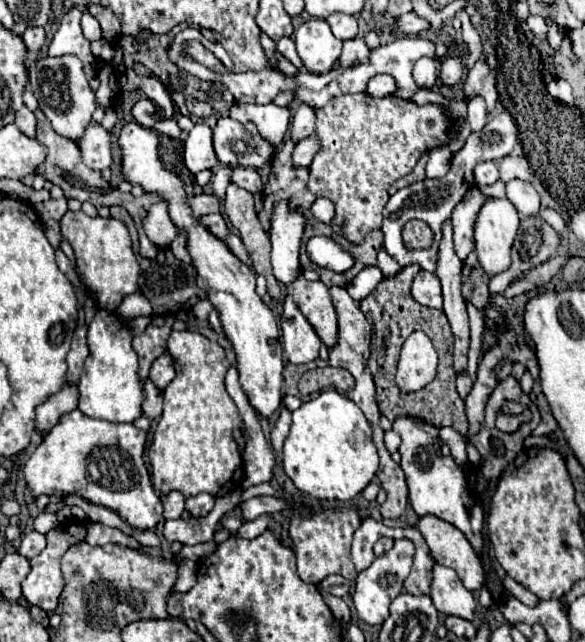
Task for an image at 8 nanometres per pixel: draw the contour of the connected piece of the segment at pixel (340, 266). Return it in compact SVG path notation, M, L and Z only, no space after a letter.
M311 237L307 241L307 255L315 265L333 269L337 273L351 269L355 263L353 257L329 237Z

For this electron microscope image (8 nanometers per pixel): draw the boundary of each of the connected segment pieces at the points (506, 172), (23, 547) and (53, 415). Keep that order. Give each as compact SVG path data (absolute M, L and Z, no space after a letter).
M507 155L499 161L499 171L501 171L501 181L511 181L511 179L529 179L531 181L531 173L529 173L529 163L523 155Z
M31 531L31 533L27 533L27 535L21 539L19 555L31 559L31 557L39 555L43 549L45 549L45 535L41 535L41 533L37 533L37 531Z
M65 385L57 395L51 395L45 403L41 403L37 407L37 419L35 419L37 431L43 435L47 431L51 431L57 425L57 421L61 419L61 415L77 409L77 399L79 399L77 387Z

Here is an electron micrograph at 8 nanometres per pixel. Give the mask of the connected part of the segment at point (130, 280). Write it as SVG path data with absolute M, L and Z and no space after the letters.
M67 211L61 217L61 233L73 247L77 257L77 269L101 309L115 311L121 305L123 297L139 291L139 263L131 249L131 237L123 221L113 217L89 217L83 211Z

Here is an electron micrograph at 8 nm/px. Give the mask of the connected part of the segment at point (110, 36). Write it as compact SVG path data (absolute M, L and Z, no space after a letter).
M89 5L87 11L101 23L101 29L103 29L103 37L107 41L117 41L119 33L121 33L121 23L119 19L113 15L113 11L109 11L107 7L101 7L101 5Z

